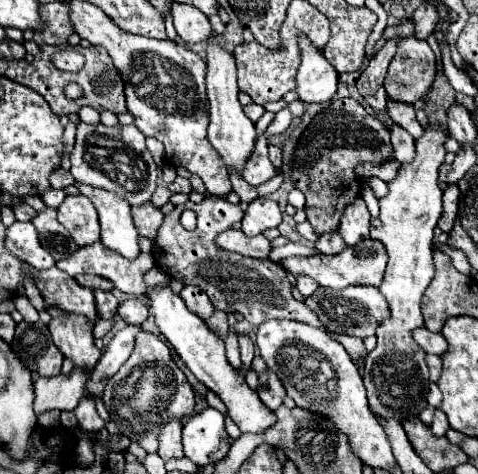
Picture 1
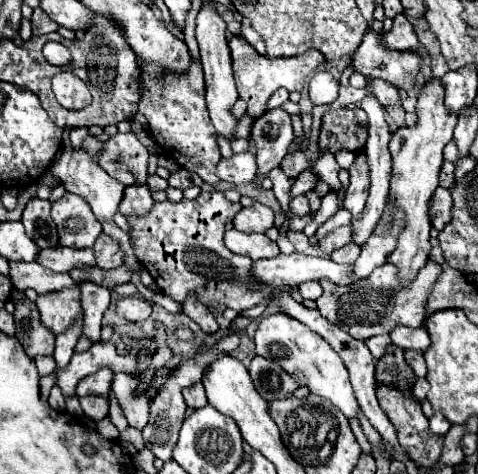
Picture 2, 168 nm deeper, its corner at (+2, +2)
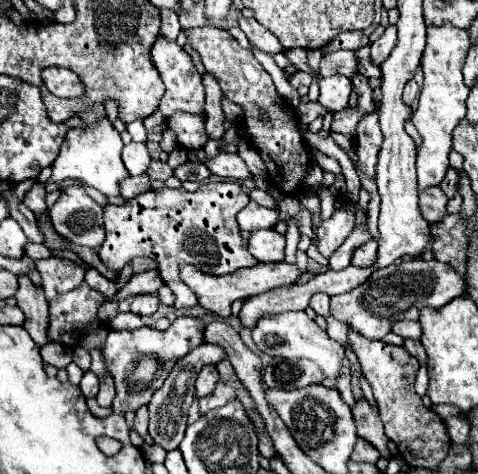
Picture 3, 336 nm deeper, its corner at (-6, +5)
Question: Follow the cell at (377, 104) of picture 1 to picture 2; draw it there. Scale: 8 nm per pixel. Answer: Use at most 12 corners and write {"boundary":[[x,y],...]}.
{"boundary":[[368,90],[358,104],[368,114],[364,154],[370,194],[352,242],[364,244],[388,198],[390,126]]}

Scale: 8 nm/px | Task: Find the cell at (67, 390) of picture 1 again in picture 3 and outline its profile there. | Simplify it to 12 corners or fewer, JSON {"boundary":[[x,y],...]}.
{"boundary":[[180,317],[166,331],[110,331],[106,369],[114,411],[138,411],[176,361],[204,343],[204,325]]}

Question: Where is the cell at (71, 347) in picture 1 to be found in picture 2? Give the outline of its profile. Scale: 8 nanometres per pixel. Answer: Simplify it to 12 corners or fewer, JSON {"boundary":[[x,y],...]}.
{"boundary":[[80,290],[38,296],[42,324],[62,334],[82,312]]}

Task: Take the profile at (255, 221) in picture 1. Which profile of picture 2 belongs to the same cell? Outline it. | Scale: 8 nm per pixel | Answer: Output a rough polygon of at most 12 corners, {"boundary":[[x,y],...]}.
{"boundary":[[260,202],[242,208],[234,218],[240,232],[266,232],[274,212]]}

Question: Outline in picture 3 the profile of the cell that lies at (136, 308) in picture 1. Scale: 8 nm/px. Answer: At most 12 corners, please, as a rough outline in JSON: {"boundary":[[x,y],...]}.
{"boundary":[[136,295],[132,313],[152,315],[158,309],[156,295]]}

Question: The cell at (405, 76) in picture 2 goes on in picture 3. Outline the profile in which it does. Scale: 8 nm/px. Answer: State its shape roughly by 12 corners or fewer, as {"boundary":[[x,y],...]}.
{"boundary":[[354,51],[324,53],[320,77],[358,71]]}

